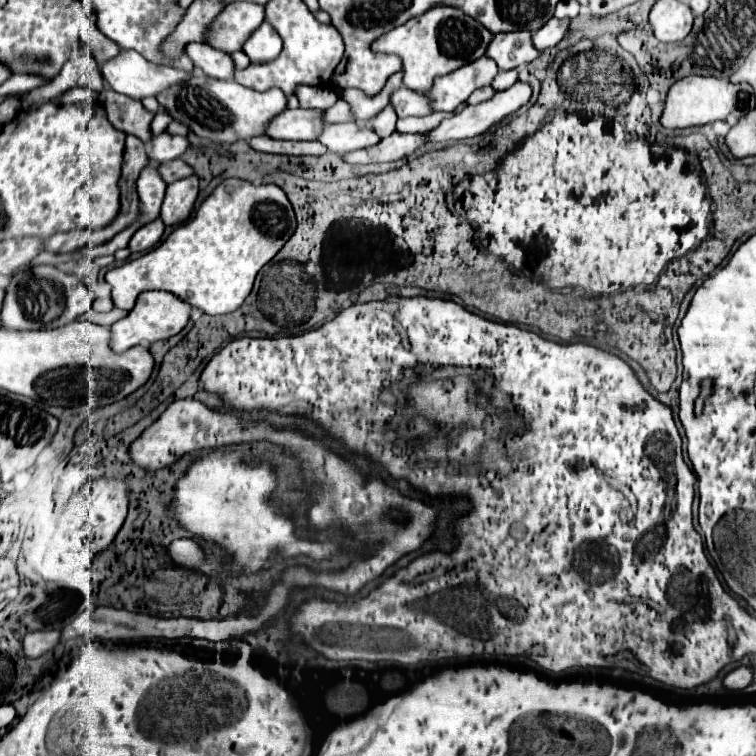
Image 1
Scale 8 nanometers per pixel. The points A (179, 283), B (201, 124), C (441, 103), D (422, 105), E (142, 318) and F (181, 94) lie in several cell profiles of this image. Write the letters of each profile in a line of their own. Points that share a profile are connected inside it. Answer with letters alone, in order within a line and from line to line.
A
B F
C
D
E

